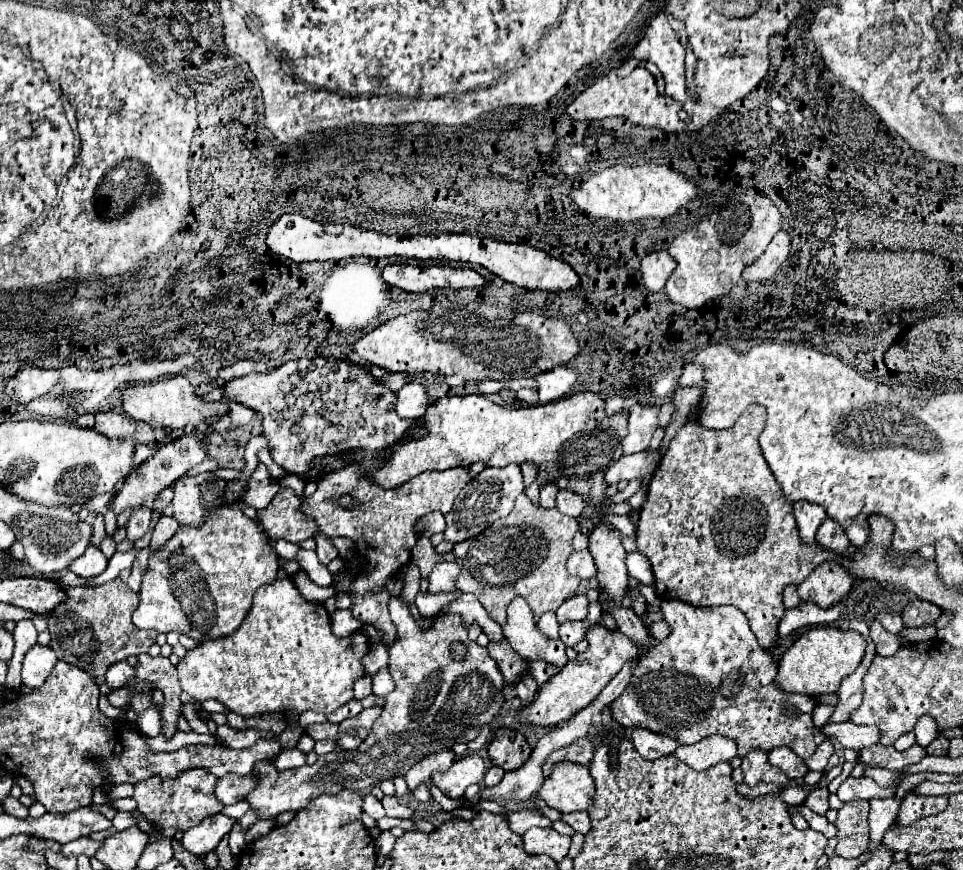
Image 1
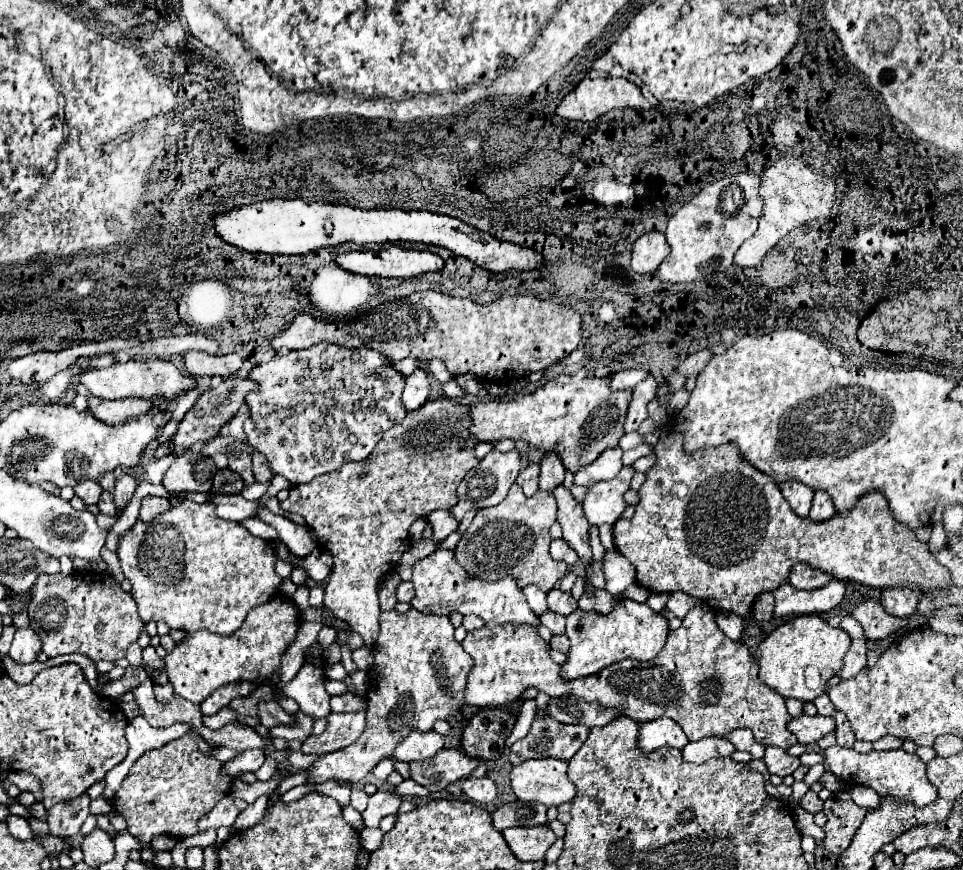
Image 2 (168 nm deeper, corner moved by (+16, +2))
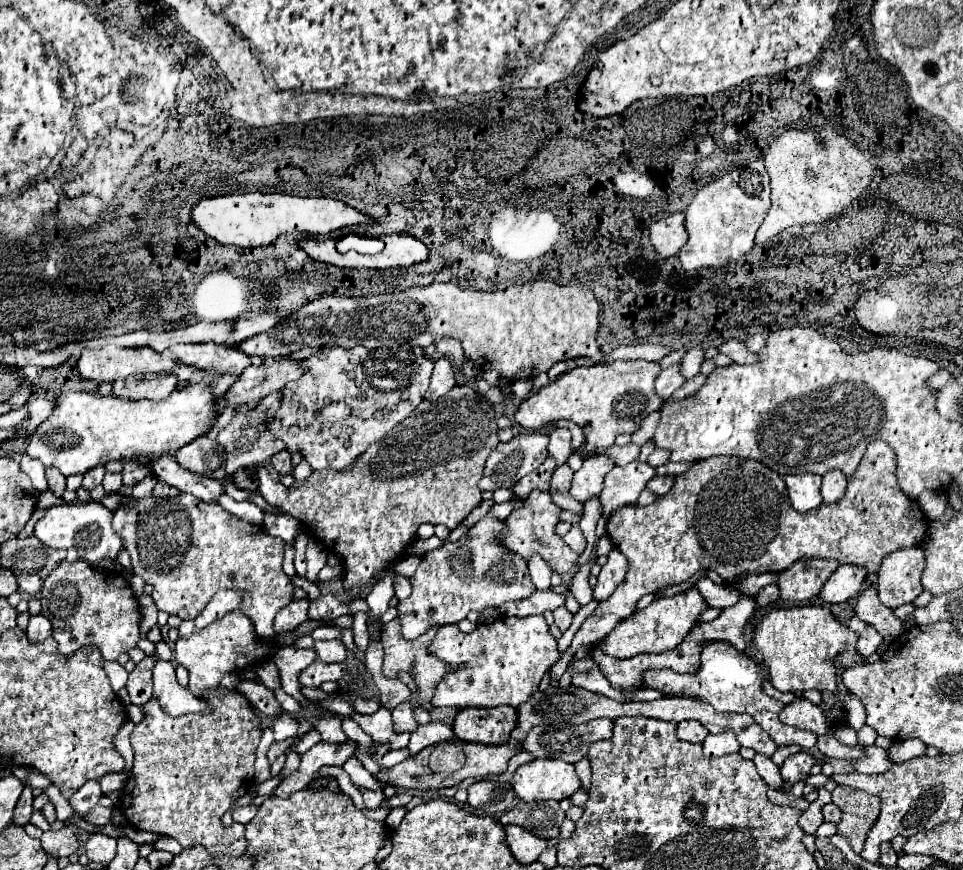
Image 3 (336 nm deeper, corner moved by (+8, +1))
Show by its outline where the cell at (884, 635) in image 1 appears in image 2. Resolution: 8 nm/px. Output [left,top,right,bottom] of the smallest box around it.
[852,600,927,640]

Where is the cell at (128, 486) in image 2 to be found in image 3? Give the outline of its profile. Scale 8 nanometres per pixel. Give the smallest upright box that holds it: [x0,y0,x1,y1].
[122,461,150,485]

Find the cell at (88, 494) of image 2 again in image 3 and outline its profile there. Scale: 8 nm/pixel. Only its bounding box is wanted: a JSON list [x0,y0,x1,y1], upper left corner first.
[82,465,106,489]

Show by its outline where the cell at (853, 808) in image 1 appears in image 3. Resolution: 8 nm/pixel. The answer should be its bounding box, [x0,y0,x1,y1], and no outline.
[832,785,880,853]

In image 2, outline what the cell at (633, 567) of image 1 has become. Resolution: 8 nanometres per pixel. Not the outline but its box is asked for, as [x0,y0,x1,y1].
[598,524,614,549]

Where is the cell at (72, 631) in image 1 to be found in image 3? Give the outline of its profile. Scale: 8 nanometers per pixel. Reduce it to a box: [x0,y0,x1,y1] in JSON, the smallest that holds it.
[40,559,140,659]

